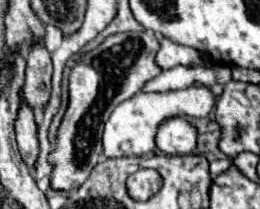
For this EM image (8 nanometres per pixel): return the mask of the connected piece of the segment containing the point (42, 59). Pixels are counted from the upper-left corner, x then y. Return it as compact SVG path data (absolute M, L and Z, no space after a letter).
M35 42L27 52L27 72L23 96L27 104L35 110L43 110L51 96L51 56L41 42Z

